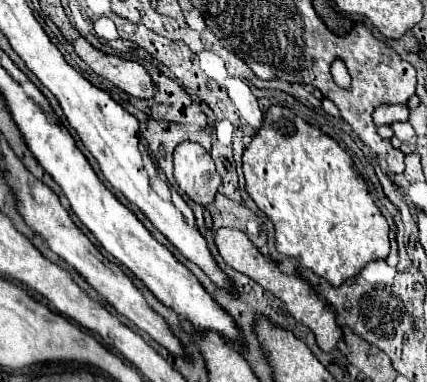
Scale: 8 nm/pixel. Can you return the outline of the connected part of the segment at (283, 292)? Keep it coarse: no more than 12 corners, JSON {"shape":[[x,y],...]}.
{"shape":[[221,228],[215,244],[231,268],[285,302],[331,352],[335,314],[303,278],[281,272],[247,234]]}

